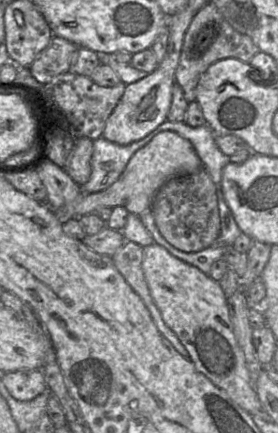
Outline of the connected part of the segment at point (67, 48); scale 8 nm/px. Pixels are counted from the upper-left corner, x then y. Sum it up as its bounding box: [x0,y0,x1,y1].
[29,35,76,84]

